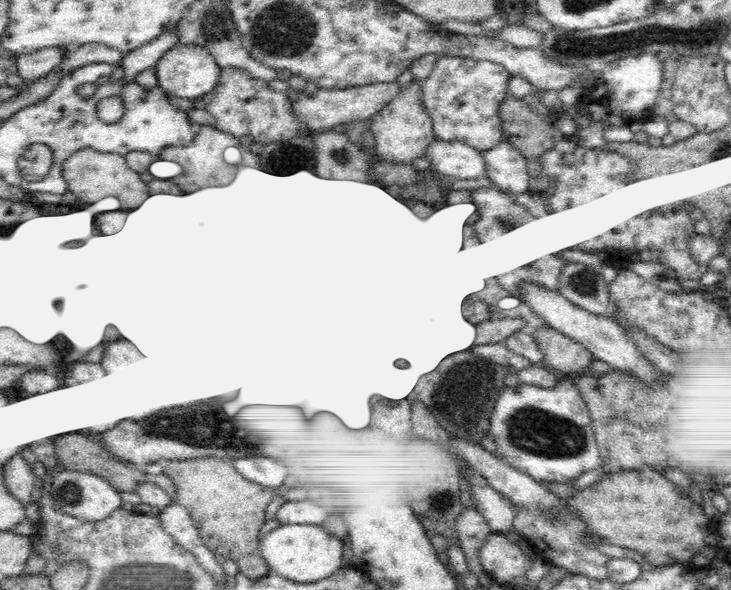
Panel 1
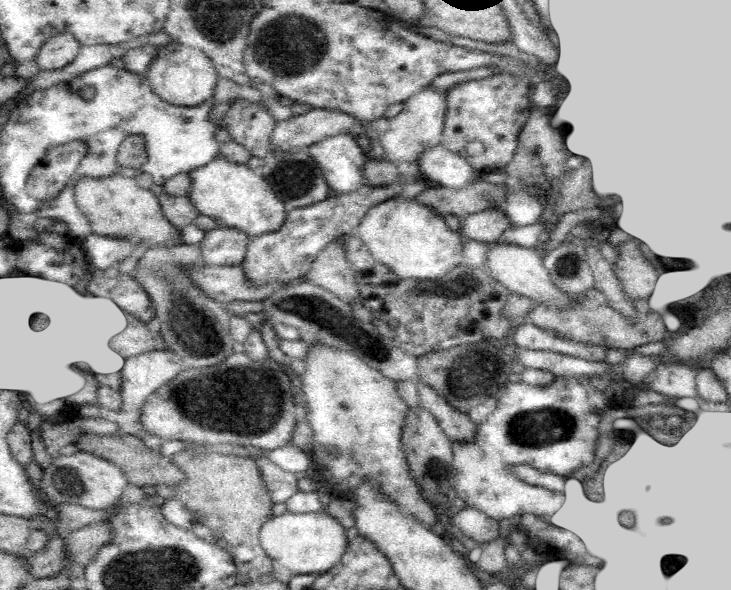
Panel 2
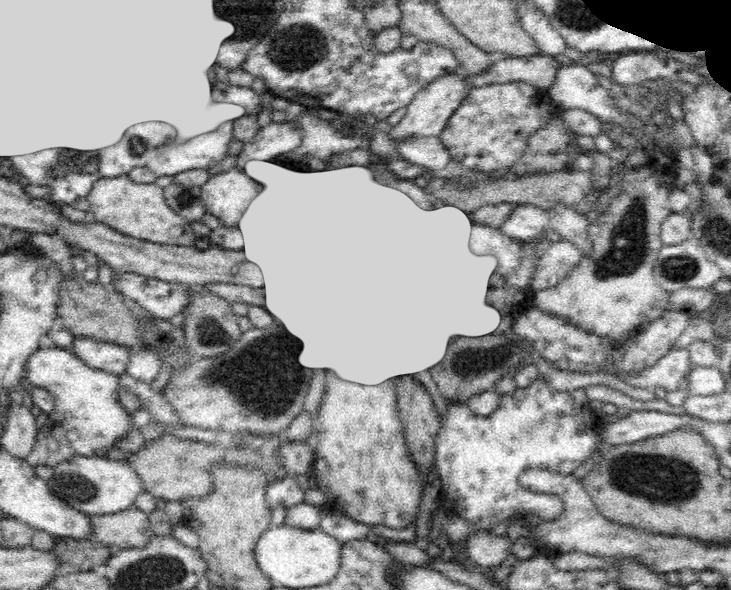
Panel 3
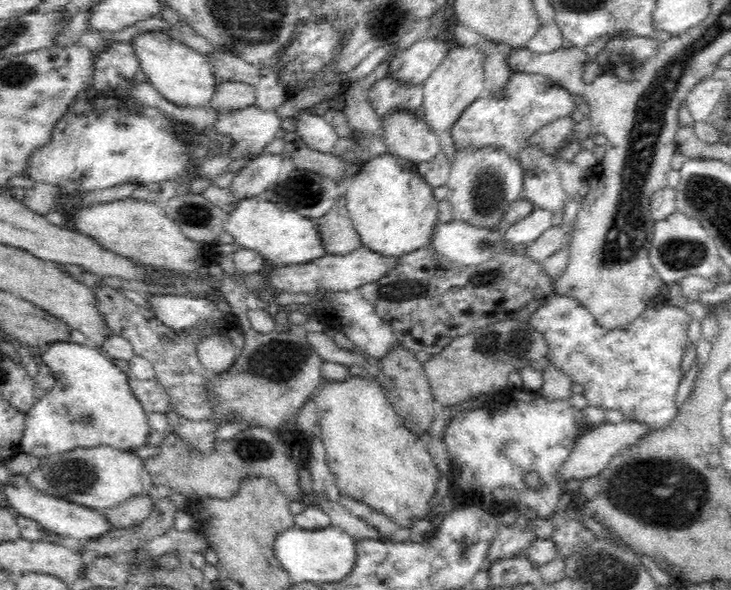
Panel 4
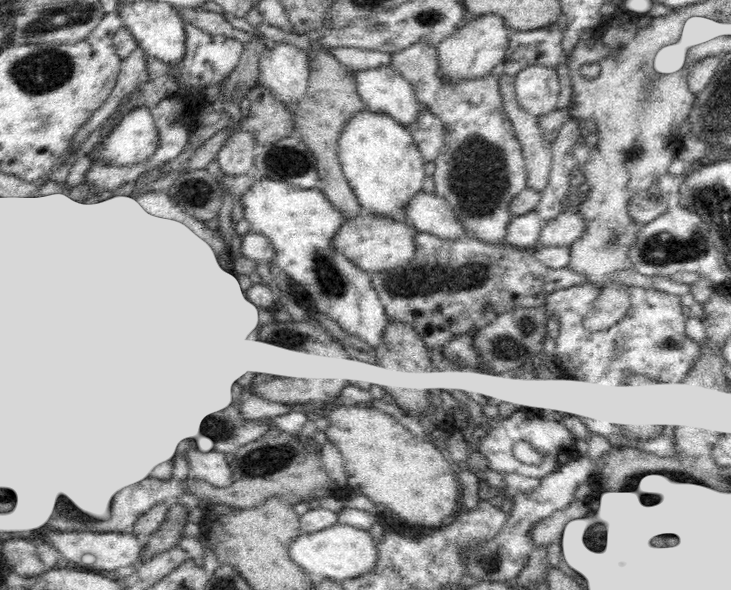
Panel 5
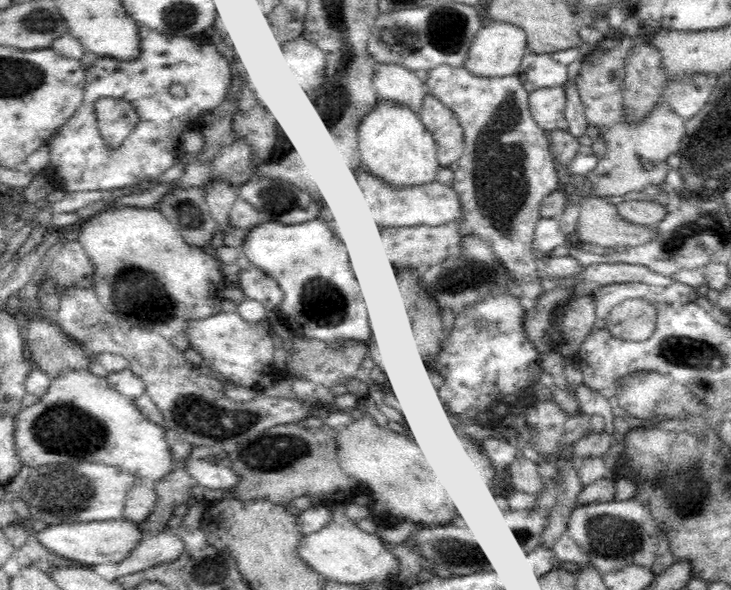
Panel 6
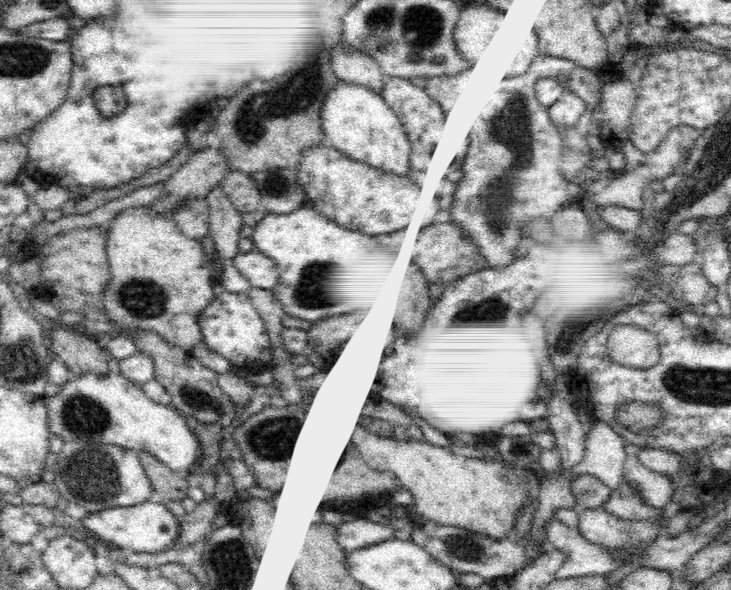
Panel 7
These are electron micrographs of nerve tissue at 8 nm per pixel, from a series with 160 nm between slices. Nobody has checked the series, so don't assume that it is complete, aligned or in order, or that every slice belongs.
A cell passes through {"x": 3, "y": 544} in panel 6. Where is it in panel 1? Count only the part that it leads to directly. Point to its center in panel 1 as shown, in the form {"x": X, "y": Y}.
{"x": 5, "y": 553}

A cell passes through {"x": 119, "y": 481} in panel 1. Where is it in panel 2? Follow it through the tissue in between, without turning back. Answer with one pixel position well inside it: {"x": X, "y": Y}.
{"x": 141, "y": 466}

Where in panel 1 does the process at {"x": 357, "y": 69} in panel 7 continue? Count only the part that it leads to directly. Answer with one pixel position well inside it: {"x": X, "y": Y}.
{"x": 454, "y": 159}

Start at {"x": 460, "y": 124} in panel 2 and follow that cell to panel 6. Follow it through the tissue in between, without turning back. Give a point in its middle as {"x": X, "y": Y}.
{"x": 547, "y": 106}

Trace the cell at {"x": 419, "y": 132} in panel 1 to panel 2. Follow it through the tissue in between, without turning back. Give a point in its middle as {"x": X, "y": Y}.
{"x": 406, "y": 136}

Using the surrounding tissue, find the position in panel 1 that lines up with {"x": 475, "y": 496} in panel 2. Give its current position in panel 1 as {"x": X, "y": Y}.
{"x": 477, "y": 502}

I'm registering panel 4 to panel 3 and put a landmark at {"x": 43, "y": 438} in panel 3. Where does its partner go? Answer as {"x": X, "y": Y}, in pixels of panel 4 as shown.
{"x": 39, "y": 426}

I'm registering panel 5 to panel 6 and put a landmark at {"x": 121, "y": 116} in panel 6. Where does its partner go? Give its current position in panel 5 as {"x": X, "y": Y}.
{"x": 150, "y": 104}

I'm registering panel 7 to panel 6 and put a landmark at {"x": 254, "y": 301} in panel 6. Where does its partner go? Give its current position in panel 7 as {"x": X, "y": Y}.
{"x": 244, "y": 281}

